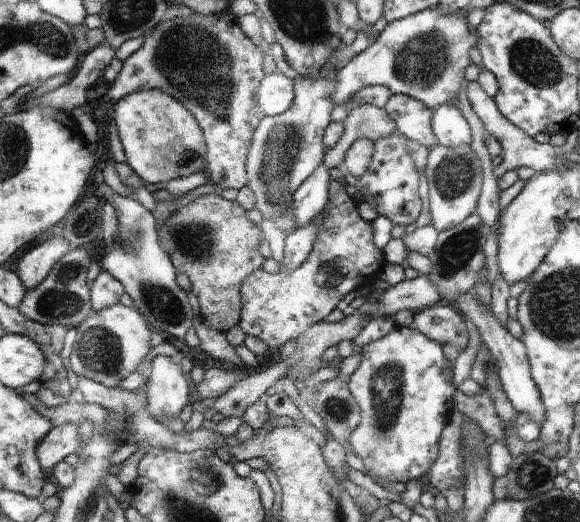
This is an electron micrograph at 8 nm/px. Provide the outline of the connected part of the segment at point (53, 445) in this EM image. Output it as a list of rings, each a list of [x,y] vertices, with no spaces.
[[[61,424],[52,428],[37,446],[37,460],[41,468],[50,473],[69,454],[77,453],[81,446],[77,424]]]

